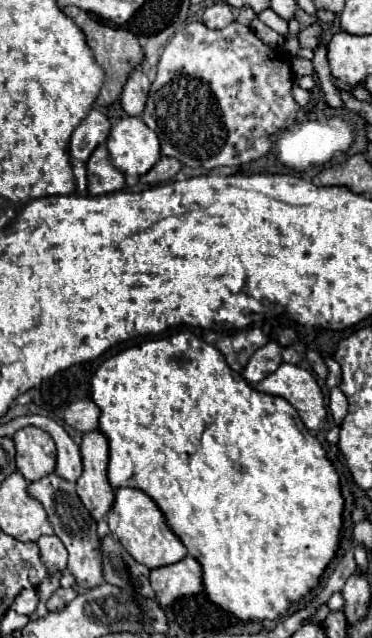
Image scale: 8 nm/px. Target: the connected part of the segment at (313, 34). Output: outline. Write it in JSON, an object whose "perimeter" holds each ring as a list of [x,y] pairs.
{"perimeter":[[[311,24],[311,26],[307,26],[307,28],[303,28],[301,32],[299,32],[299,44],[303,46],[303,48],[317,48],[317,44],[319,44],[319,36],[321,36],[321,26],[319,24]]]}

